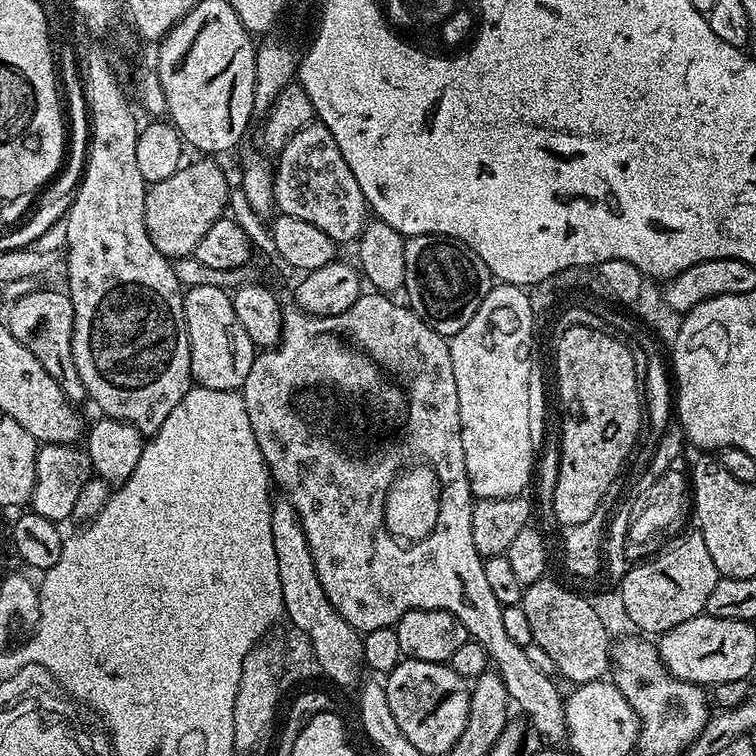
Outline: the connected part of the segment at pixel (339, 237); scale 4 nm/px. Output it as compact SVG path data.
M313 122L302 126L278 153L278 160L280 165L277 163L274 168L274 198L276 208L283 215L318 226L338 246L359 240L370 219L370 209L350 166L346 166L346 158L342 158L342 150L338 150L338 142L334 142L334 134L330 134L326 125Z

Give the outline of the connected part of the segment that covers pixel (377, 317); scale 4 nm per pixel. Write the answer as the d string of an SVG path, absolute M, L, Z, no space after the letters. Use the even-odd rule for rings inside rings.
M375 290L365 291L346 310L337 316L312 316L308 312L288 310L284 314L284 329L280 335L280 343L274 348L261 351L254 358L254 366L250 366L250 374L246 374L246 382L242 395L246 402L246 414L250 414L250 426L254 426L254 438L258 442L258 450L262 450L264 464L268 468L271 483L280 487L279 495L294 506L298 518L302 522L302 530L306 534L306 542L310 542L310 554L314 558L314 570L318 570L318 582L322 582L322 590L326 590L326 598L330 598L330 606L346 618L350 627L363 634L370 630L382 630L397 624L410 610L446 610L454 614L466 626L469 637L480 643L487 650L495 671L500 673L502 682L508 691L508 699L528 715L532 728L538 735L552 746L565 743L568 727L564 713L565 697L560 696L556 684L527 656L525 649L518 642L513 642L502 626L504 605L494 598L490 585L486 583L485 557L474 550L472 506L474 497L470 490L470 478L466 474L466 454L462 454L462 422L458 410L458 386L454 386L454 366L448 349L449 341L439 336L422 318L413 314L411 308L403 303L395 304L393 297ZM413 462L423 462L433 468L440 480L440 509L438 522L434 530L424 540L417 540L405 546L396 537L388 533L384 524L384 503L390 486L398 473Z

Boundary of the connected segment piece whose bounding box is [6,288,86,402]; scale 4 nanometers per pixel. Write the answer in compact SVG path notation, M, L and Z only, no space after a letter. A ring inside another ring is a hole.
M44 288L41 292L28 292L20 296L8 308L6 323L10 334L46 366L46 374L62 386L62 394L73 402L85 399L86 393L82 386L82 378L78 378L78 366L74 366L74 350L72 349L72 335L74 334L74 306L67 291L51 292Z

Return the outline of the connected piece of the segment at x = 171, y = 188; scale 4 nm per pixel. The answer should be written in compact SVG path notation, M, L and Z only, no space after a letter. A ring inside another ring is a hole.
M196 158L200 160L196 160L191 164L191 162L185 163L181 166L177 172L174 174L170 174L170 178L165 178L163 182L158 182L157 184L151 185L147 189L145 198L144 198L144 215L148 221L148 233L150 234L150 238L154 242L154 246L161 252L163 256L169 258L177 258L176 256L188 256L191 257L193 253L195 253L196 247L198 246L198 242L202 240L203 235L206 234L206 230L210 230L210 226L214 226L214 222L216 220L221 219L224 207L228 204L228 176L223 172L222 169L219 168L218 165L215 164L215 159L212 158Z

